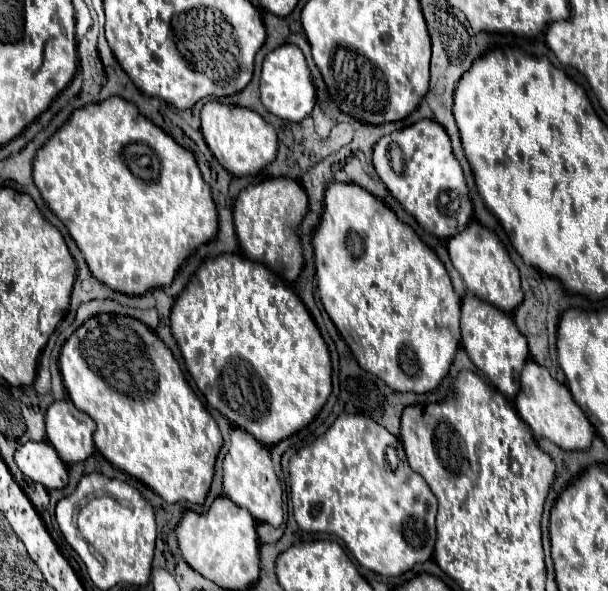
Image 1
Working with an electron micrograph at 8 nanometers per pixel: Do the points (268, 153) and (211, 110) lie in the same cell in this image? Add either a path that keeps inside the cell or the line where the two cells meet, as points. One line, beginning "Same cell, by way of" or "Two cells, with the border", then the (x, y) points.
Same cell, by way of (223, 119)

